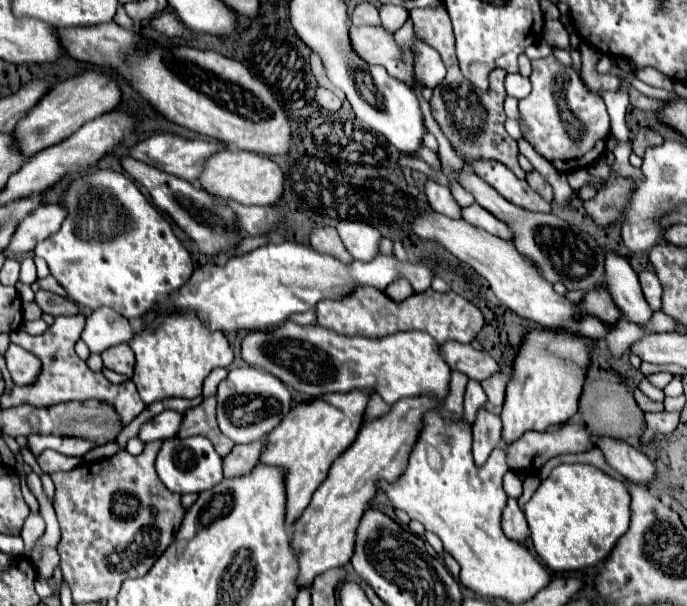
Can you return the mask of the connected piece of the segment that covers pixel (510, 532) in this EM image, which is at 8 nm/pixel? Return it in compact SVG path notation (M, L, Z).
M508 499L506 507L502 511L501 526L506 537L514 539L514 541L524 541L528 537L528 525L526 525L526 517L518 507L516 499Z

